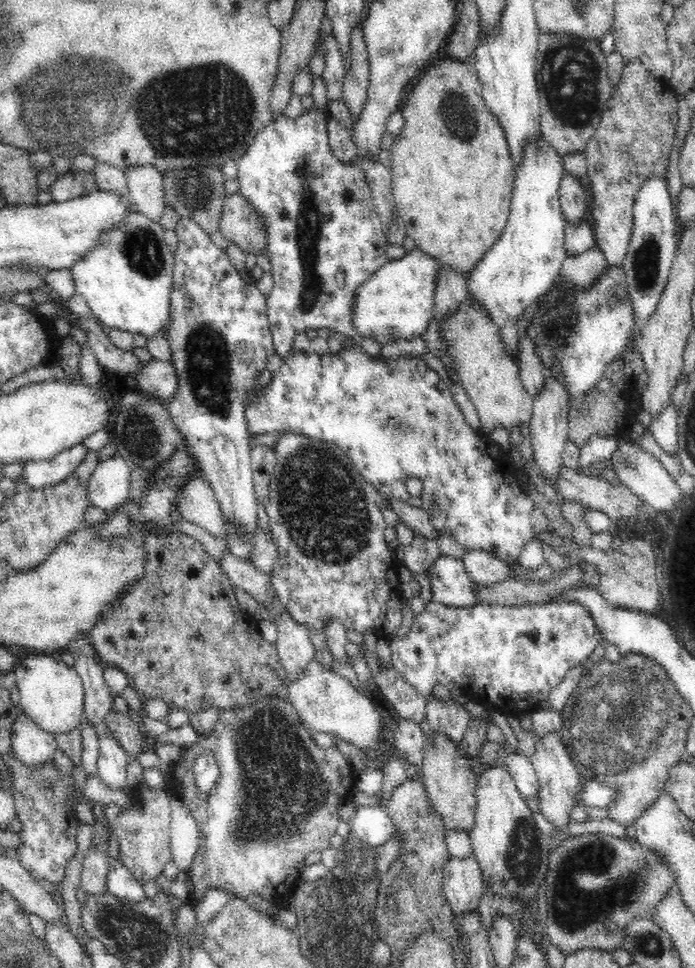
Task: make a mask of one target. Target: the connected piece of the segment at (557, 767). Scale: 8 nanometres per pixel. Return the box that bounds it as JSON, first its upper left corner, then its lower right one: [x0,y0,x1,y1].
[531,730,580,828]

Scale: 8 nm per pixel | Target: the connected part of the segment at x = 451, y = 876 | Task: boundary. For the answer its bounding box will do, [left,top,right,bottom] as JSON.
[443,853,483,916]

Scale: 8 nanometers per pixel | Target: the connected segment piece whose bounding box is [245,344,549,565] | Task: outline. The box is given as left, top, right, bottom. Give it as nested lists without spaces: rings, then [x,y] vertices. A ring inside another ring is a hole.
[[[350,344],[344,346],[338,353],[324,352],[316,354],[312,350],[306,352],[293,349],[287,357],[282,358],[282,364],[279,369],[273,373],[273,379],[266,388],[260,388],[256,394],[256,400],[250,402],[246,408],[245,420],[247,421],[247,430],[249,433],[249,444],[251,450],[257,445],[258,440],[268,435],[298,434],[314,440],[322,440],[336,445],[336,447],[354,464],[354,467],[360,472],[366,480],[370,481],[374,488],[386,498],[401,498],[404,502],[418,508],[422,508],[430,513],[433,526],[439,531],[439,535],[446,535],[454,538],[455,542],[464,549],[464,552],[473,550],[485,550],[491,552],[509,565],[517,562],[522,547],[526,542],[538,538],[541,532],[549,528],[548,517],[543,513],[540,507],[532,503],[531,497],[522,489],[519,480],[518,468],[514,465],[508,450],[503,450],[489,437],[484,436],[480,431],[475,431],[466,422],[458,404],[452,398],[452,394],[446,386],[446,382],[434,371],[428,367],[422,357],[398,357],[397,359],[386,359],[383,356],[370,358],[360,344]],[[410,478],[419,478],[422,480],[423,488],[419,496],[411,496],[406,490],[406,482]]]

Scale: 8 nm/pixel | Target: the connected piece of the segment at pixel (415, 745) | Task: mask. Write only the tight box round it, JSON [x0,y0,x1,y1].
[394,716,424,767]

